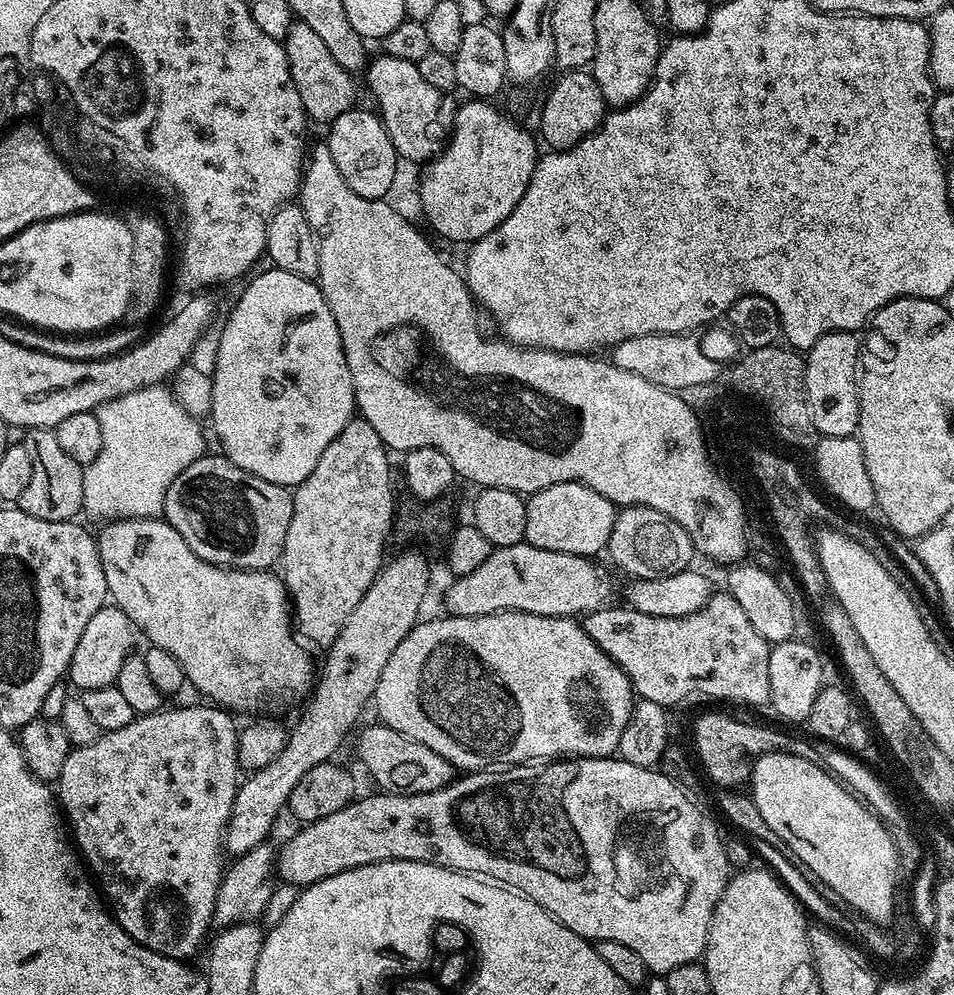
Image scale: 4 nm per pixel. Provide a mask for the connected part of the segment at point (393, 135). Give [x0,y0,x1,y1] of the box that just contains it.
[367,54,454,164]

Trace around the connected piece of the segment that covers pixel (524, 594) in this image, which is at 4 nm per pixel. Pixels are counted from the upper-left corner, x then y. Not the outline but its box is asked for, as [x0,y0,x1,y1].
[444,542,612,617]

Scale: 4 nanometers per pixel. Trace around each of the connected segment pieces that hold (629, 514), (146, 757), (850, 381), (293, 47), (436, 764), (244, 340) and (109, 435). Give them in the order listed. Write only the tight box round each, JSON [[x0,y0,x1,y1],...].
[[606,506,694,580],[58,704,241,962],[804,332,862,436],[282,22,357,126],[356,722,456,795],[210,267,356,490],[83,383,205,522]]

